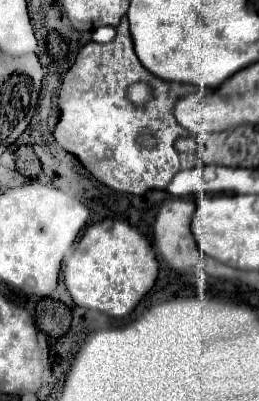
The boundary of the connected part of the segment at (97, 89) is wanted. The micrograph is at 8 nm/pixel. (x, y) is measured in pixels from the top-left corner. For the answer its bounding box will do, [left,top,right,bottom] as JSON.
[53,17,193,195]

